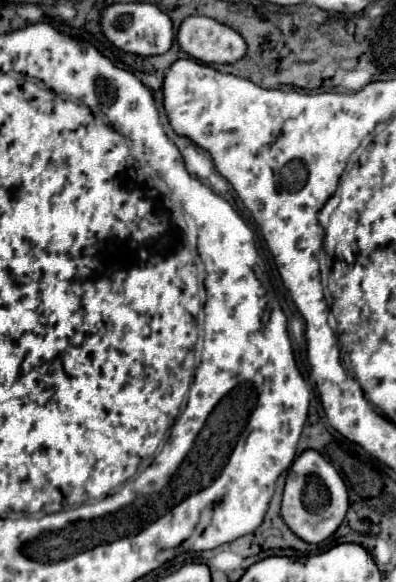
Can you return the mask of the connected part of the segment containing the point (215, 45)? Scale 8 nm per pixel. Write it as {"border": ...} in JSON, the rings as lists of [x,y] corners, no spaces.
{"border":[[[187,16],[179,26],[177,40],[183,52],[205,64],[237,62],[247,51],[237,31],[207,16]]]}

